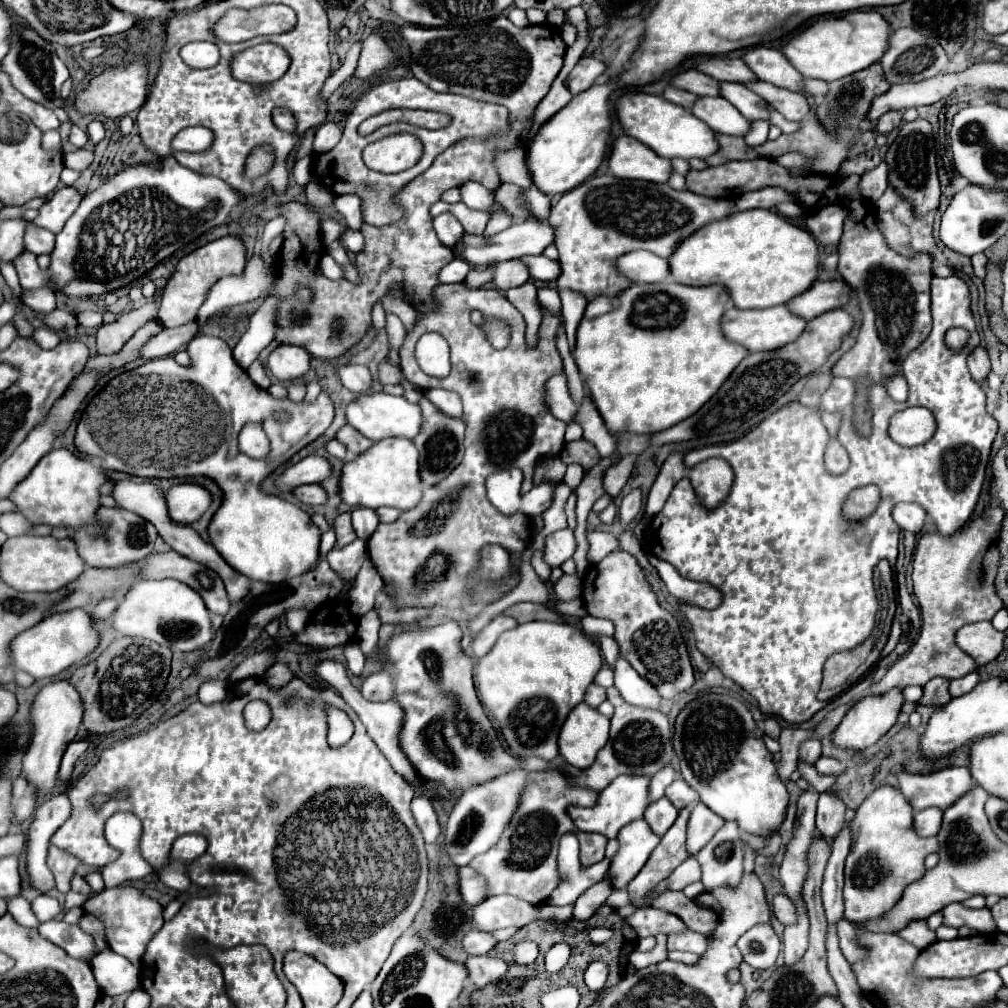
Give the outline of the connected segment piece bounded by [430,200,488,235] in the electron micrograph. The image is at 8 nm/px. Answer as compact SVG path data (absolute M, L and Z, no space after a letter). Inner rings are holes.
M438 201L430 208L430 214L433 217L438 216L441 213L450 212L464 227L466 233L474 233L474 235L480 235L488 223L488 213L482 213L482 211L474 211L474 209L468 209L464 203L448 204L443 201Z

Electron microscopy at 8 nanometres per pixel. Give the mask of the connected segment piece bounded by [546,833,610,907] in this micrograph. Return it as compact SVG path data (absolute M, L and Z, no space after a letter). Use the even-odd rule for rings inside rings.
M566 833L560 839L560 851L558 851L558 873L560 883L552 891L550 899L546 903L550 905L572 905L588 887L602 881L608 871L610 859L602 859L600 863L594 863L590 867L582 867L578 863L578 841L574 833Z

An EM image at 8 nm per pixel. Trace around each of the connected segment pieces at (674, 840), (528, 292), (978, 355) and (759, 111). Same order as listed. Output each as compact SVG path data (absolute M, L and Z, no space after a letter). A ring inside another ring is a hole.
M692 807L680 811L676 823L662 837L660 845L652 851L650 859L640 869L640 873L628 884L627 891L632 904L640 908L651 906L652 903L644 902L644 897L654 891L657 885L672 873L672 869L678 867L688 857L684 843L686 843L686 823L690 817L690 809Z
M528 281L520 287L510 289L508 301L524 315L524 319L526 319L526 345L534 347L534 343L538 343L538 331L540 331L540 321L542 321L534 283Z
M978 347L978 349L968 357L968 369L970 369L972 377L974 377L978 383L984 383L984 381L988 379L988 373L990 373L990 359L988 359L986 349Z
M722 83L722 97L750 121L768 119L768 103L740 83Z

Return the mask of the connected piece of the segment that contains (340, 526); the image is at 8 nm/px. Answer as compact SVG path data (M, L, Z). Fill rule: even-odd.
M342 513L334 519L334 531L336 531L336 547L344 547L356 539L356 533L350 523L350 513ZM354 535L354 537L352 537Z

